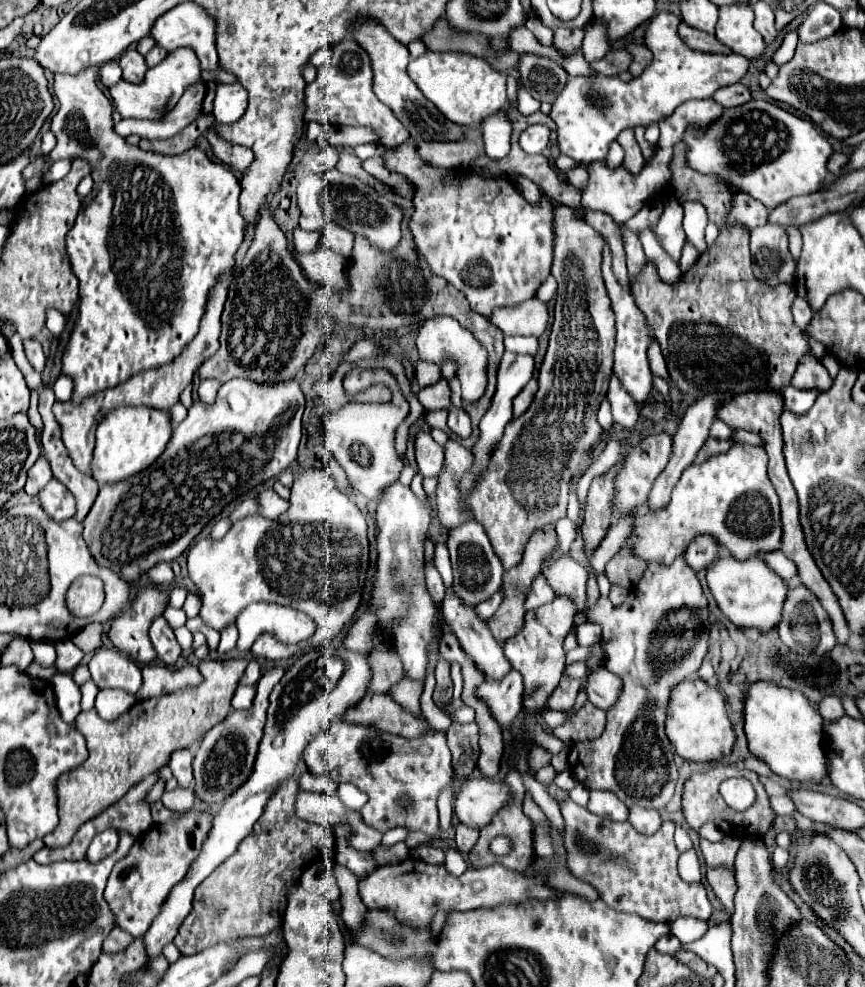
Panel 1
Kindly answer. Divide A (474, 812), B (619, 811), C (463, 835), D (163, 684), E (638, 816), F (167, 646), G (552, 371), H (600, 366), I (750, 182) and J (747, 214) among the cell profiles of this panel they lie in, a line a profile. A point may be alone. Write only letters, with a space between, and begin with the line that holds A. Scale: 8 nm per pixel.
A
B
C
D
E
F
G H
I
J

